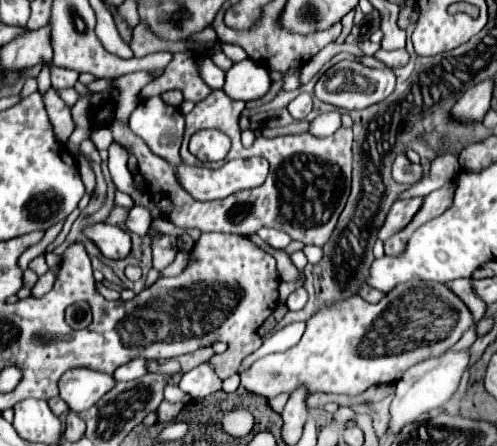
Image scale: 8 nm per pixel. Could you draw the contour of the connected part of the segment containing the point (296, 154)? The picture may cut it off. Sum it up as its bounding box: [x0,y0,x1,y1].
[107,89,353,247]

